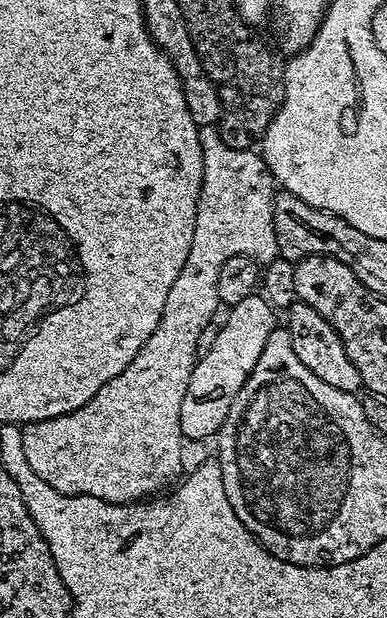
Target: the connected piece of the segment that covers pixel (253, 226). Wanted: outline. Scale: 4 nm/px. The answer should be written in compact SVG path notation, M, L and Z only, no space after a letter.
M202 127L199 134L201 152L205 156L191 249L179 277L175 277L175 285L171 285L171 293L167 293L167 305L163 305L163 313L155 333L151 333L143 349L135 353L131 365L127 365L127 369L123 369L123 373L119 373L111 381L107 381L107 385L103 385L103 389L99 389L99 393L95 393L95 397L91 397L87 405L69 415L44 419L38 423L26 423L21 427L23 457L27 457L27 465L31 465L31 469L35 469L35 473L43 477L43 481L47 481L47 485L64 495L90 495L105 503L124 505L157 493L152 491L159 490L180 469L181 443L183 444L181 406L187 393L187 385L191 381L193 366L199 358L197 342L200 341L205 326L212 321L217 307L219 308L219 269L223 261L236 255L273 255L277 246L276 226L273 224L275 180L269 174L269 166L264 158L253 149L231 149L214 128Z

